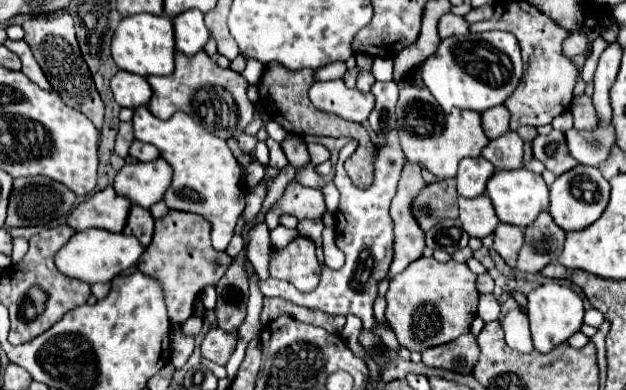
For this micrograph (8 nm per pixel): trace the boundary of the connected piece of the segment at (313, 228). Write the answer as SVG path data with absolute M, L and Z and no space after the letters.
M300 221L300 225L298 225L298 231L302 235L308 235L316 241L316 255L320 265L325 264L322 249L322 229L324 229L322 221Z

